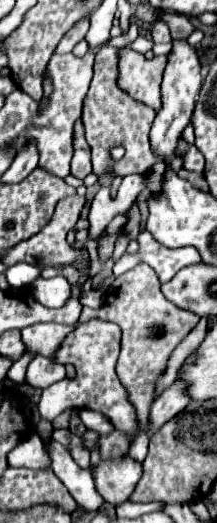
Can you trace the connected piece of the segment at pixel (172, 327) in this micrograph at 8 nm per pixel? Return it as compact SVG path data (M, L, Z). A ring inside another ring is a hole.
M139 265L137 269L131 269L123 273L121 277L115 277L111 287L107 289L105 303L99 309L89 309L89 307L83 309L79 323L85 323L89 319L111 321L123 329L117 375L121 379L121 385L127 391L129 403L133 405L137 413L139 429L147 431L149 409L155 401L157 379L165 373L167 361L173 349L195 329L195 325L199 323L199 317L167 301L165 295L161 293L161 283L159 283L157 273L153 269L147 269L147 265Z

